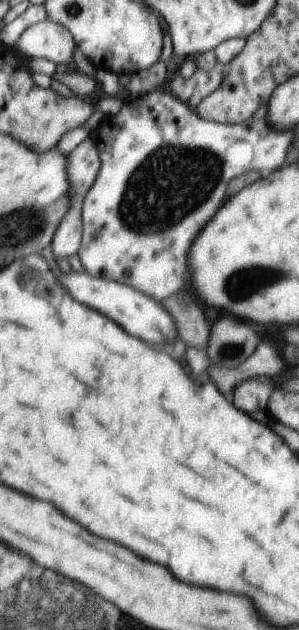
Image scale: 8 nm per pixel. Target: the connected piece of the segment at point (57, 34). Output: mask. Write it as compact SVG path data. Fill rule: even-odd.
M50 18L34 24L17 44L26 59L47 58L57 64L68 63L69 71L77 68L78 39L64 24Z

